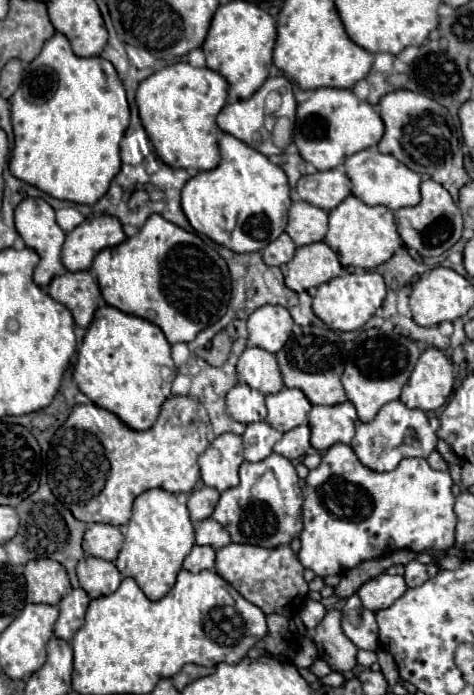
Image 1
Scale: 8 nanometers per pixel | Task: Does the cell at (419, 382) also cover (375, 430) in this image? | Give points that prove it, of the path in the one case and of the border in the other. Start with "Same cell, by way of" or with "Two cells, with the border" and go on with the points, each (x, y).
Two cells, with the border (399, 400), (402, 401), (402, 403), (404, 403), (404, 405), (406, 405), (406, 407), (409, 407), (410, 409), (421, 409), (422, 411), (426, 412)

